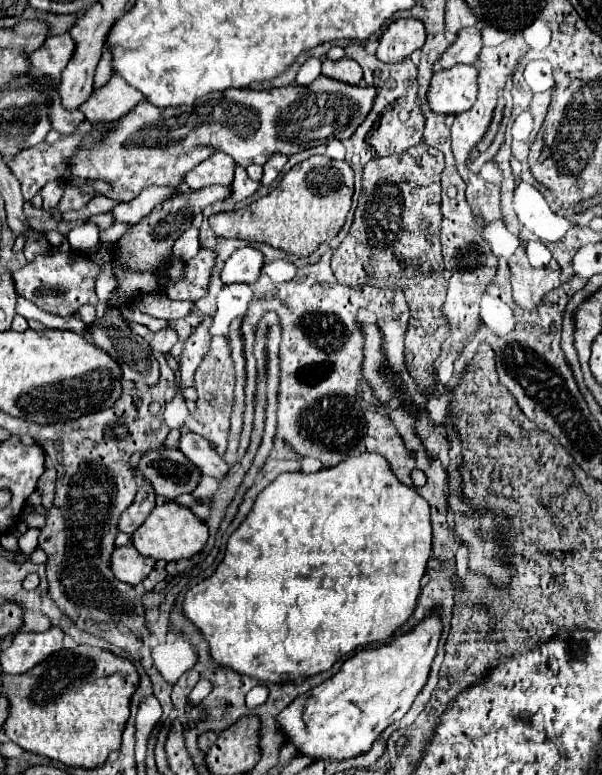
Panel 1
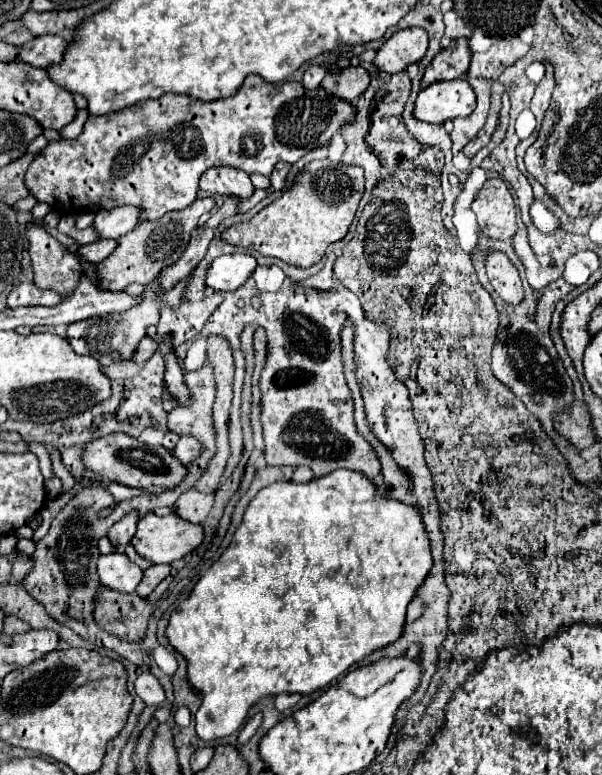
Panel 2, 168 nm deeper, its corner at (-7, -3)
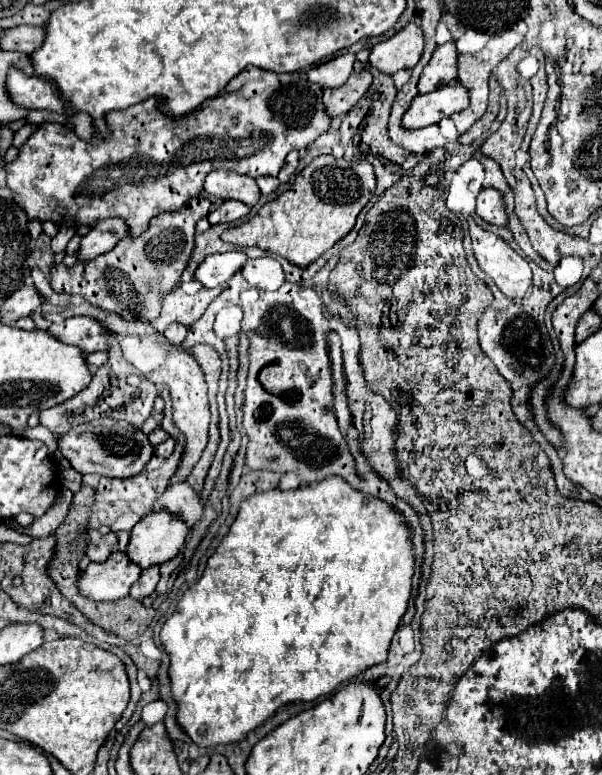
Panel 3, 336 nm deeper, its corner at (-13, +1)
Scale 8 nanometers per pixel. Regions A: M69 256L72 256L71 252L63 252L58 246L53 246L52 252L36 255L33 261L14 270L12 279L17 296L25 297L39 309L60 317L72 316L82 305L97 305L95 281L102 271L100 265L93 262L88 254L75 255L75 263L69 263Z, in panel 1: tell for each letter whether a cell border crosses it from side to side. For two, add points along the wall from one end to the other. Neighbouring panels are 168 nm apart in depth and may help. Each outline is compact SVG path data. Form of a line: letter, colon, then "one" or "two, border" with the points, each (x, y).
A: one

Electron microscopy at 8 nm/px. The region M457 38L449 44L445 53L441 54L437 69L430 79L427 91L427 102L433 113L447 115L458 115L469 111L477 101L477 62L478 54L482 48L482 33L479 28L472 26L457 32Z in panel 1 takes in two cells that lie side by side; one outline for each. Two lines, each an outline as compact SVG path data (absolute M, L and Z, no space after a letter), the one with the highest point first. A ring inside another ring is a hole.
M472 26L457 32L457 38L449 44L445 53L441 54L437 69L449 69L454 65L474 65L478 62L478 54L482 48L482 33Z
M477 64L435 69L426 95L431 111L444 116L469 111L477 101L477 75Z

